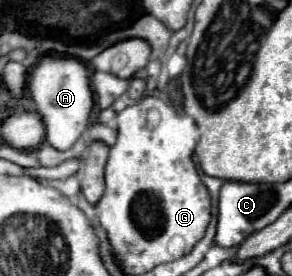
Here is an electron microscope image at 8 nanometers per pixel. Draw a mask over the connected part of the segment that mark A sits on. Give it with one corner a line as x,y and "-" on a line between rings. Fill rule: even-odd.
45,55
29,75
27,93
37,103
37,111
45,123
45,143
57,151
67,151
81,137
89,125
93,109
93,93
89,87
87,69
79,59
71,57
53,57

